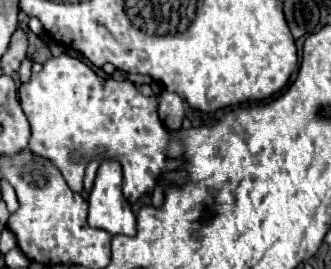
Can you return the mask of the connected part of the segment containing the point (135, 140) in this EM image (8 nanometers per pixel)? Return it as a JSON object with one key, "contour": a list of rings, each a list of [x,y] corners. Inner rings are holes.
{"contour":[[[63,54],[57,58],[49,58],[43,64],[43,70],[39,74],[33,74],[31,82],[27,82],[19,88],[19,102],[31,124],[29,150],[37,156],[51,160],[63,174],[69,188],[75,192],[83,190],[85,166],[95,156],[97,148],[105,148],[105,158],[115,158],[123,164],[123,194],[129,202],[137,202],[145,192],[151,192],[161,174],[165,174],[167,182],[185,182],[185,174],[179,170],[181,160],[167,158],[169,132],[163,126],[163,122],[159,120],[157,98],[143,96],[129,80],[117,82],[113,78],[105,78],[105,76],[101,78],[85,62],[81,62],[69,54]],[[73,150],[79,150],[83,154],[83,160],[77,164],[73,164],[69,160],[69,154]]]}

